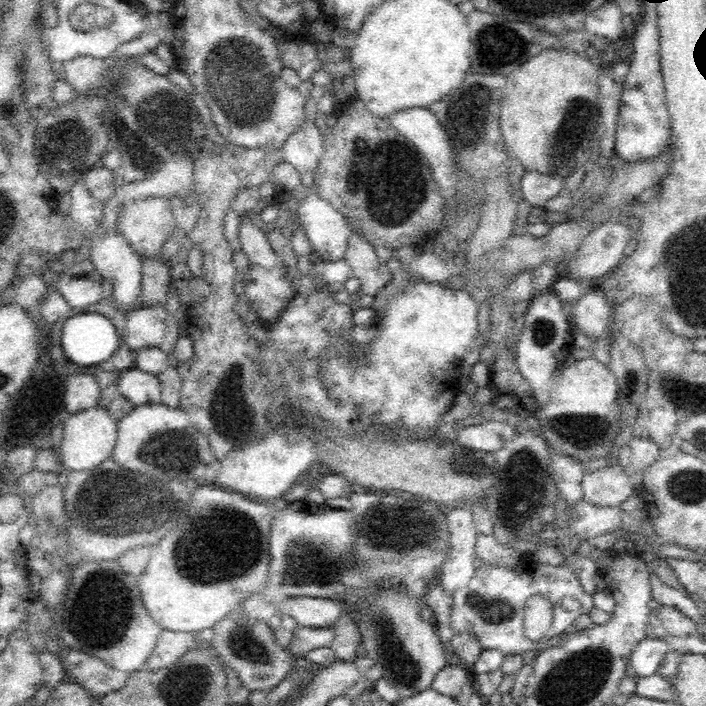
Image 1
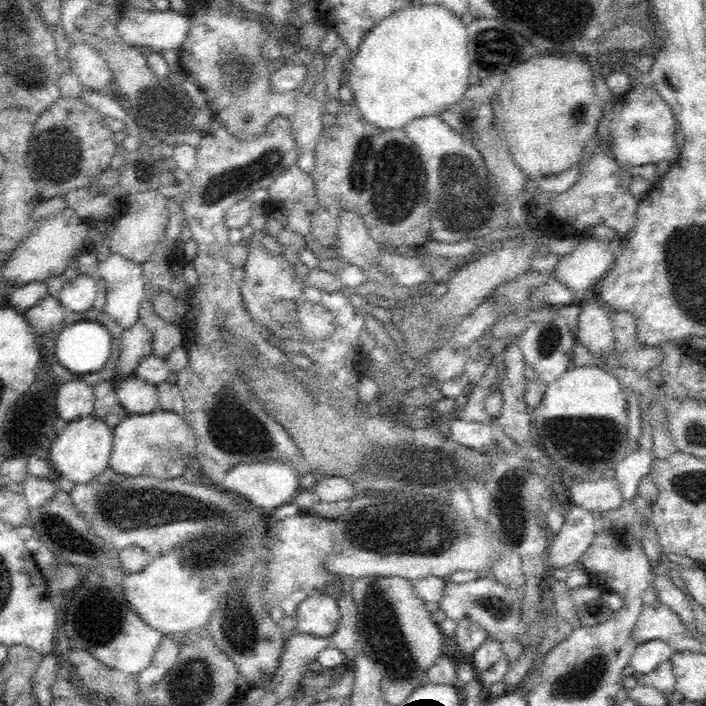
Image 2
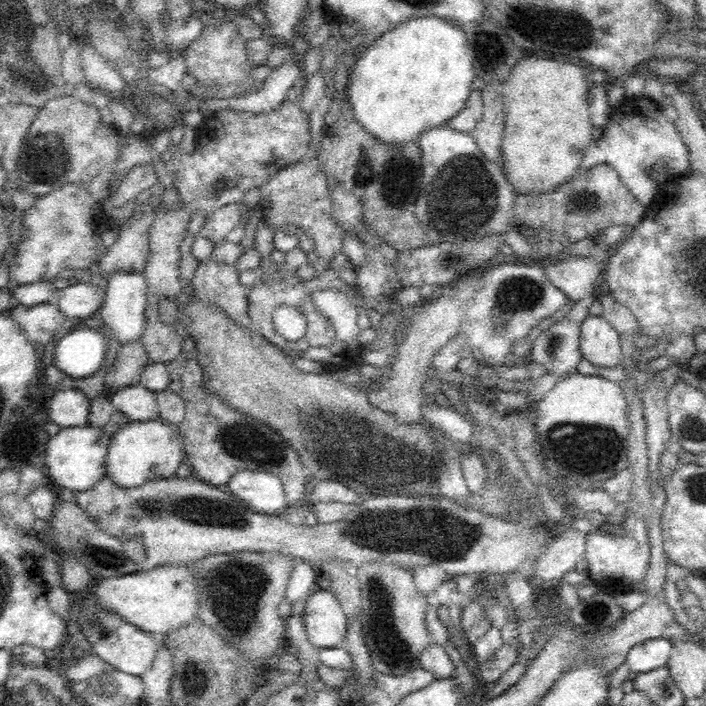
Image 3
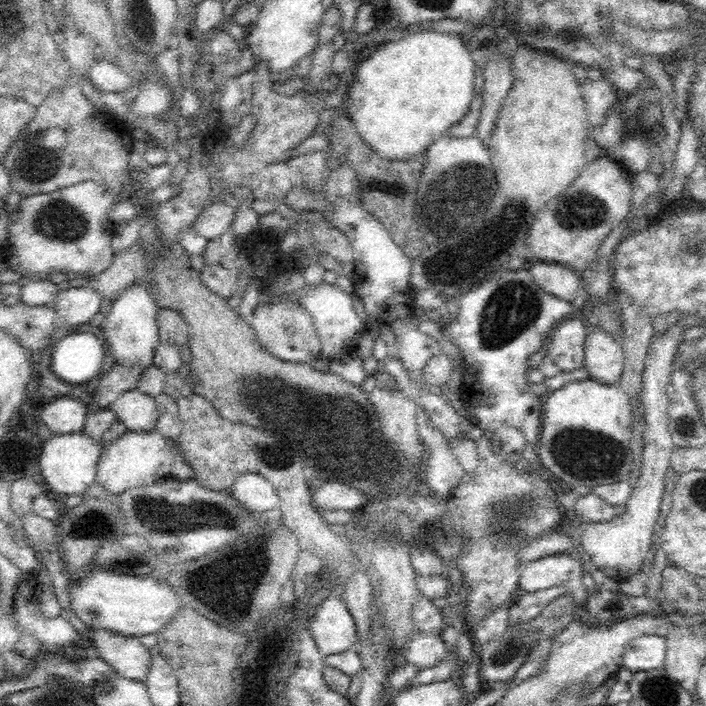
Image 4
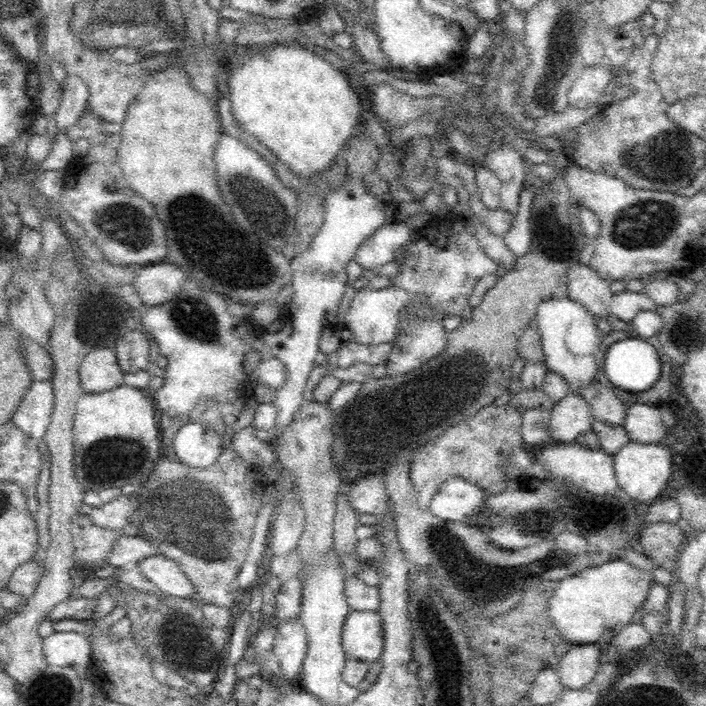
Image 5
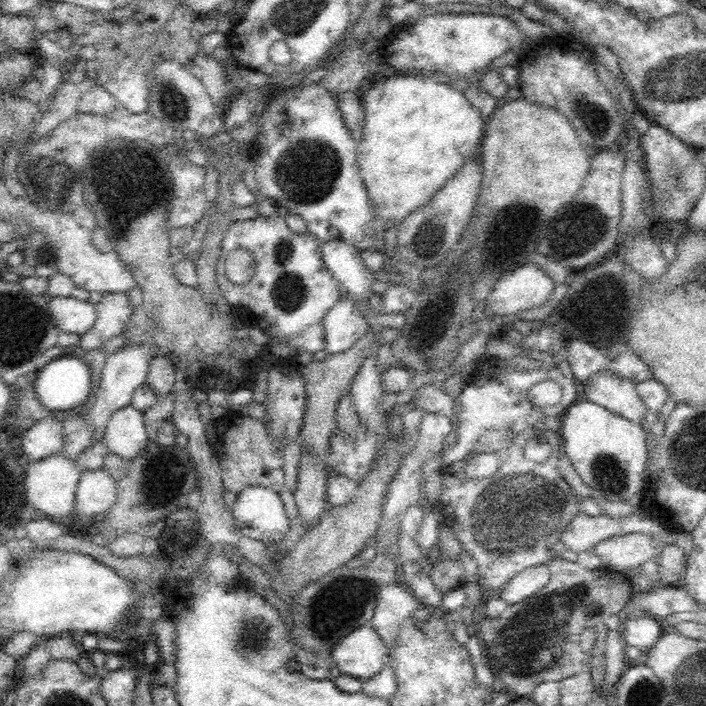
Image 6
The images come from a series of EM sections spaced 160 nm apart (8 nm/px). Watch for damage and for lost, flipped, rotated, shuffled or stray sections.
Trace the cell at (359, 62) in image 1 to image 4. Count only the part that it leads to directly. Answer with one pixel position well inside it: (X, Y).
(406, 95)

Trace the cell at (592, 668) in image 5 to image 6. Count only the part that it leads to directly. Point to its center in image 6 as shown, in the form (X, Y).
(117, 688)

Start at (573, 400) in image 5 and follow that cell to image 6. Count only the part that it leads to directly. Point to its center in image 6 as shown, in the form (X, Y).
(126, 435)

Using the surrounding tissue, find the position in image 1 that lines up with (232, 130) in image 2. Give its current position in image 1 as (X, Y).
(232, 130)

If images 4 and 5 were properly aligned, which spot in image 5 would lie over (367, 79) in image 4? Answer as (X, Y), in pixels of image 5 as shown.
(338, 79)

